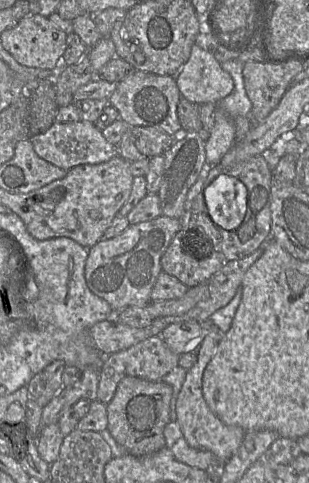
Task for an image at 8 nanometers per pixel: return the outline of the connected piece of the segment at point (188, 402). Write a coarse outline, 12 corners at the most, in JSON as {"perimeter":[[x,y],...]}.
{"perimeter":[[211,331],[177,397],[188,444],[226,463],[246,432],[223,423],[202,391],[224,333]]}

